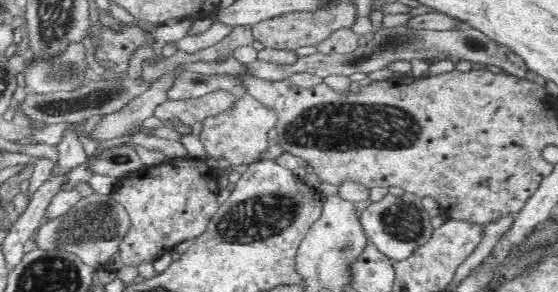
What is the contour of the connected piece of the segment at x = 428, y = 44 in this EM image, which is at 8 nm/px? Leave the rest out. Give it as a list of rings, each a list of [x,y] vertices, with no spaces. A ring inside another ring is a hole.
[[[392,26],[392,28],[381,29],[368,40],[365,46],[359,46],[356,50],[346,54],[336,54],[336,52],[320,54],[317,52],[309,56],[299,57],[292,66],[272,66],[272,64],[258,62],[258,60],[244,65],[252,70],[252,74],[262,76],[262,78],[291,78],[293,70],[308,70],[312,74],[320,75],[321,78],[328,72],[349,77],[356,72],[369,74],[385,69],[384,64],[390,64],[394,60],[410,62],[412,59],[423,59],[429,61],[449,55],[453,56],[454,59],[465,58],[470,63],[498,66],[516,77],[524,78],[526,74],[525,64],[519,56],[510,52],[508,48],[488,39],[484,34],[466,26],[438,31],[408,30],[404,29],[403,26]]]

